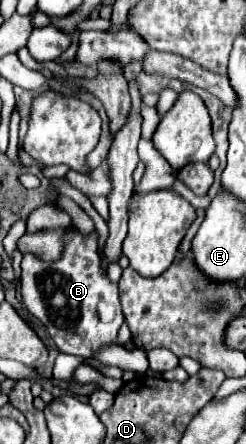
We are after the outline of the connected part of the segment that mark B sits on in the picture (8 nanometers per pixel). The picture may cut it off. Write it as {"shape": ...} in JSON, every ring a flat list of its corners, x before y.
{"shape":[[74,229,66,235,66,249,60,261,44,263,32,255,24,255,22,259,20,289,24,305,46,325,56,347,76,357,94,357,108,345,120,345,118,329,124,323,118,285,112,283,102,269,96,237,98,235,84,237]]}

